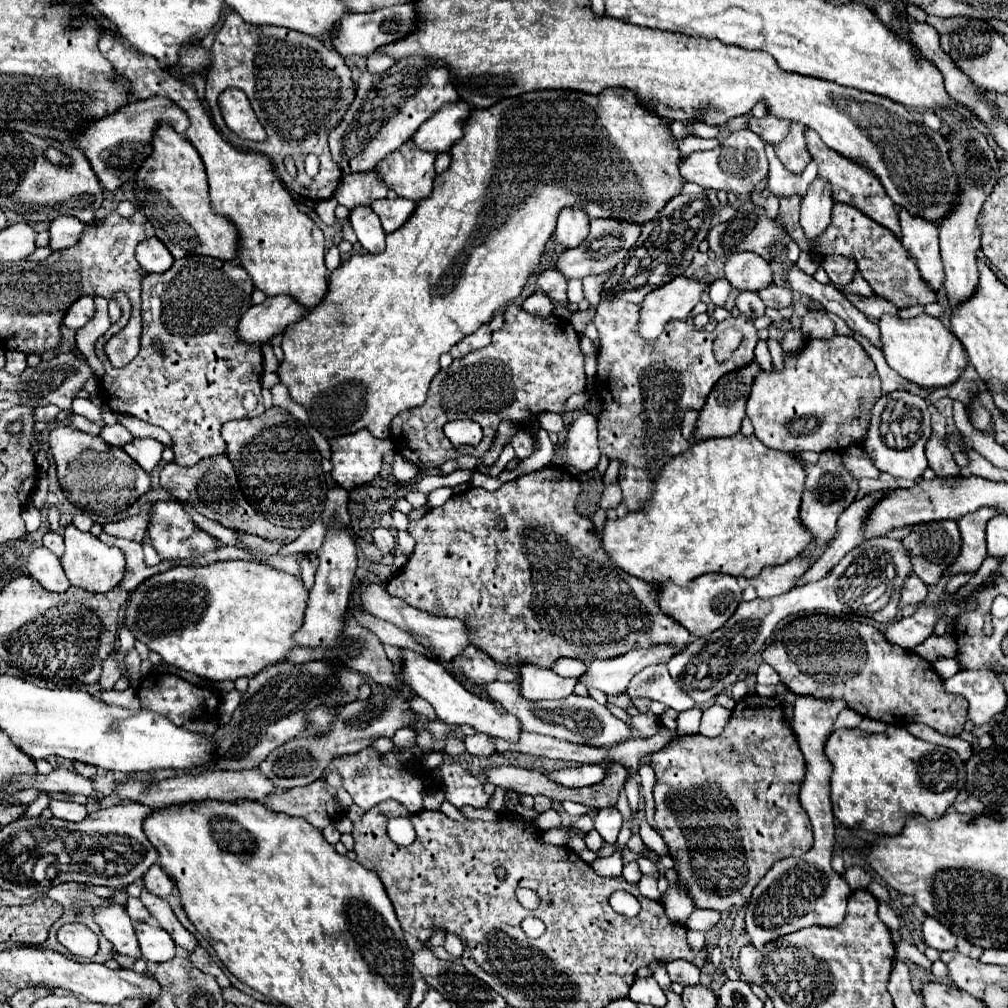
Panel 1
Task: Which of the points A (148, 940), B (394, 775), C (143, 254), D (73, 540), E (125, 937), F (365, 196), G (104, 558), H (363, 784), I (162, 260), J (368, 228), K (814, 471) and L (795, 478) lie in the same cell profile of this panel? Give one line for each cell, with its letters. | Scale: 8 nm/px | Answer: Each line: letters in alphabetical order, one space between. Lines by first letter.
A
B H
C I
D G
E
F
J
K
L

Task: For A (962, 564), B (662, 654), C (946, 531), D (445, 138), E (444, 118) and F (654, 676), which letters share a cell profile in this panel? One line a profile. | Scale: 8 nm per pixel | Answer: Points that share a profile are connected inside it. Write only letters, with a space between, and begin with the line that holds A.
A
B
C
D E
F

